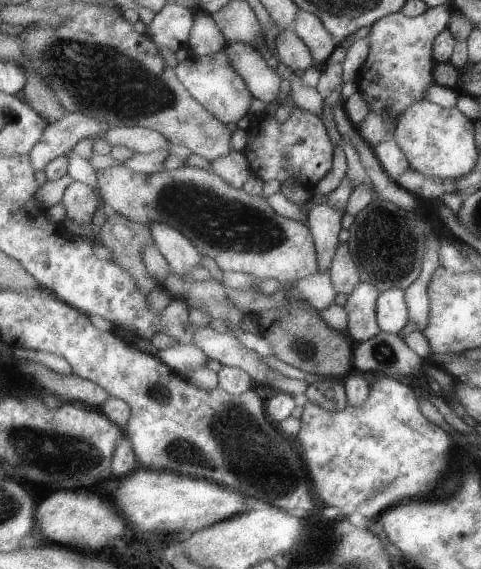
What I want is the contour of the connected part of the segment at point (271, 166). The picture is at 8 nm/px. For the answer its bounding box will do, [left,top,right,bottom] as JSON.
[243,107,333,191]

